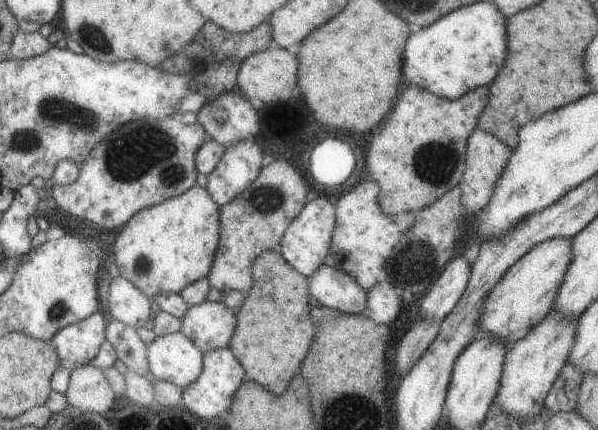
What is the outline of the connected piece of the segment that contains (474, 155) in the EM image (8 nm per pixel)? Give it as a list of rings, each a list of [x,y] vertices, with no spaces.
[[[477,127],[470,134],[467,143],[466,169],[464,170],[462,181],[459,183],[465,212],[470,215],[472,213],[478,215],[486,209],[486,206],[490,203],[496,182],[505,170],[512,152],[512,149],[503,141],[500,141],[497,137],[483,129]]]

